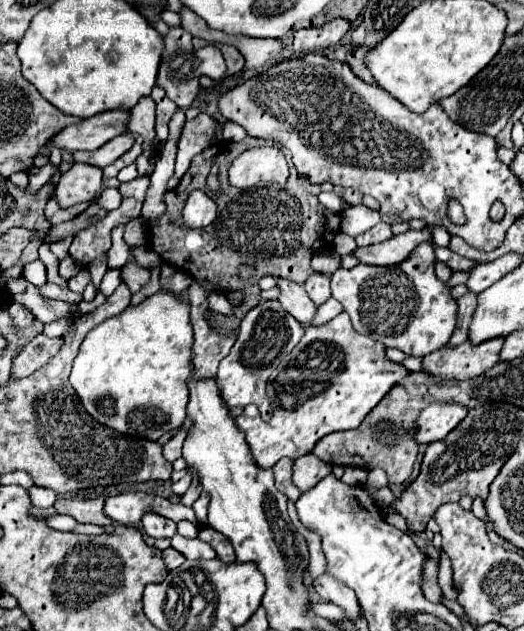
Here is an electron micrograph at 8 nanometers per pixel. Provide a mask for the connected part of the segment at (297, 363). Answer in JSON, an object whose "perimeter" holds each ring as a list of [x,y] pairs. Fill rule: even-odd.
{"perimeter":[[[340,313],[324,325],[310,325],[282,367],[270,375],[270,393],[276,393],[274,403],[290,403],[290,409],[274,407],[270,421],[262,421],[258,407],[246,407],[238,417],[238,427],[246,433],[260,467],[272,467],[282,457],[298,459],[310,453],[324,435],[356,429],[394,383],[406,375],[410,371],[402,363],[390,361],[382,343],[354,331],[350,317]]]}

